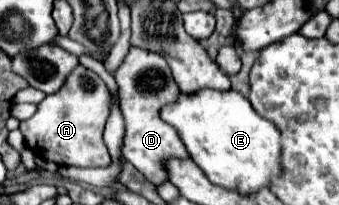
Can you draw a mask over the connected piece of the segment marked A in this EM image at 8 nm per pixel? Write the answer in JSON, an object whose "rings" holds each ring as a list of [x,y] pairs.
{"rings":[[[78,65],[68,75],[66,85],[58,93],[46,95],[44,101],[38,103],[38,111],[20,123],[20,131],[26,137],[26,145],[46,161],[72,167],[104,167],[110,163],[110,155],[102,139],[110,107],[112,95],[106,83],[94,71]]]}

